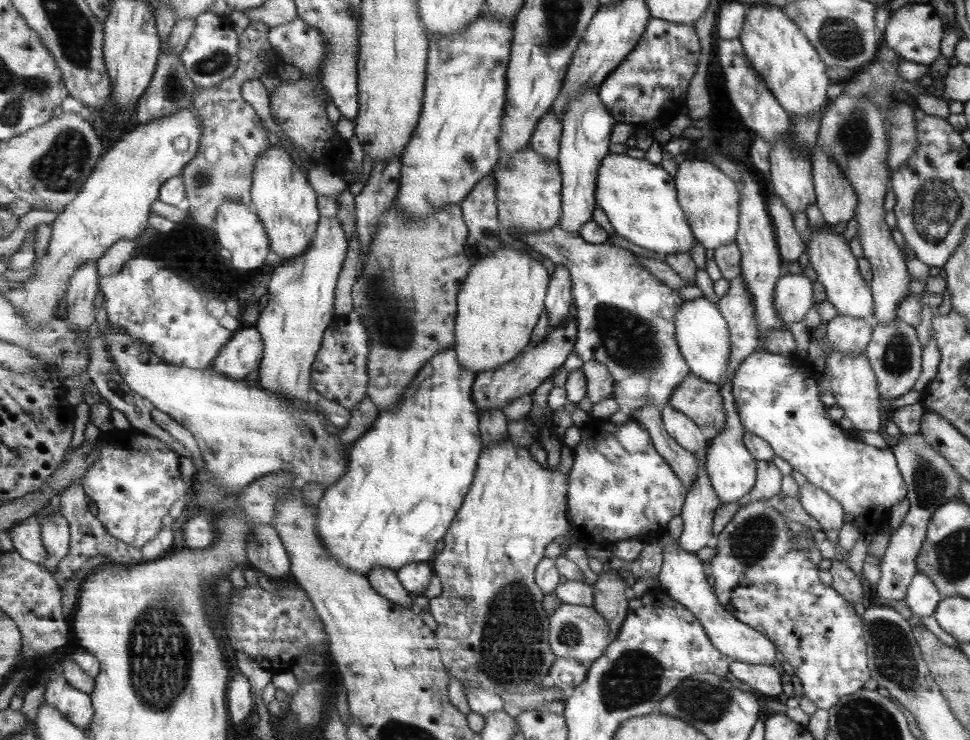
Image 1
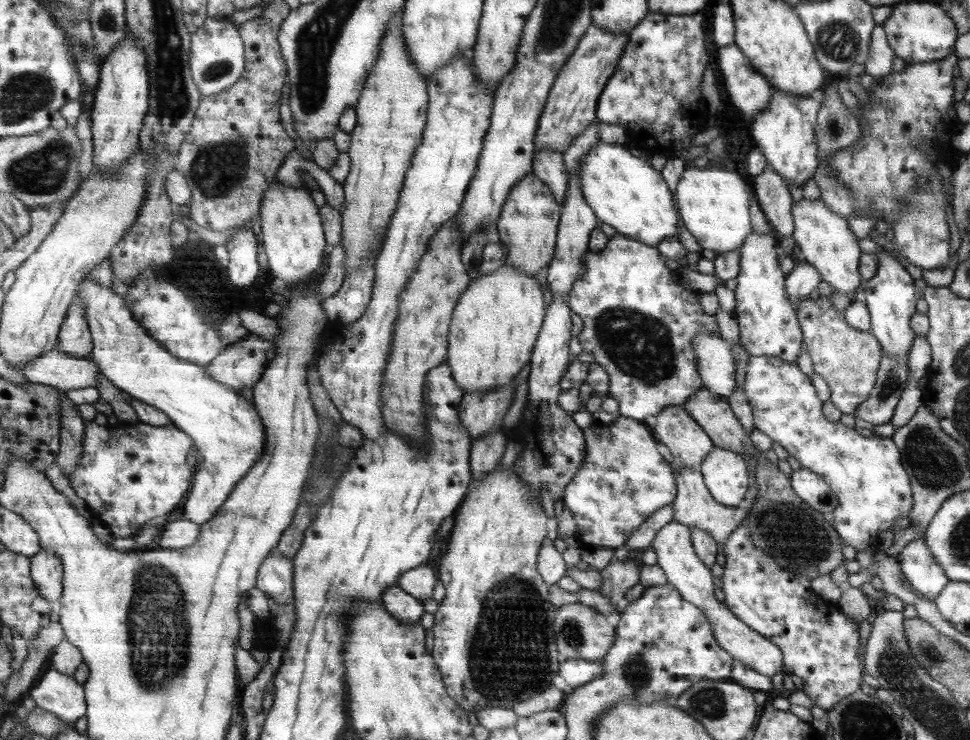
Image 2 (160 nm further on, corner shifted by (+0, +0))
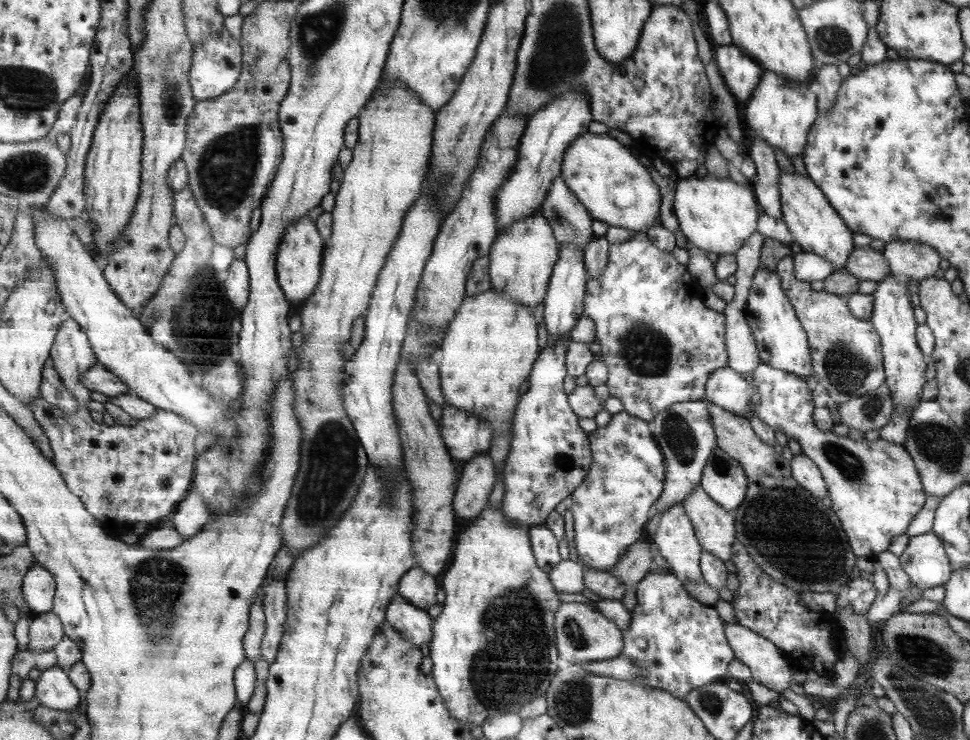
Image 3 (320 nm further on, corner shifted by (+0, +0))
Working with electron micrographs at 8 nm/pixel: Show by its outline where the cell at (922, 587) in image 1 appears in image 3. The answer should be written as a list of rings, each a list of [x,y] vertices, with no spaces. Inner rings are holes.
[[[931,531],[908,538],[899,564],[910,582],[921,590],[944,586],[953,569],[942,540]]]

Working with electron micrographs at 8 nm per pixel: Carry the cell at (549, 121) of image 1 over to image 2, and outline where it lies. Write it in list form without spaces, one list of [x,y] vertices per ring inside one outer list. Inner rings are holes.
[[[544,148],[534,155],[532,159],[532,176],[539,177],[547,187],[551,189],[555,201],[561,207],[561,201],[568,190],[568,171],[564,165],[564,159],[560,152],[552,148]]]

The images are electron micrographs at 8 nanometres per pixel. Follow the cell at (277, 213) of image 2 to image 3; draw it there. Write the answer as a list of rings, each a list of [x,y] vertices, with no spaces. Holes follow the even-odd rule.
[[[311,216],[294,221],[285,231],[279,252],[277,254],[277,272],[281,283],[281,288],[287,296],[288,301],[300,306],[313,296],[317,285],[320,283],[322,268],[324,266],[324,256],[326,241],[317,228],[316,221]]]

